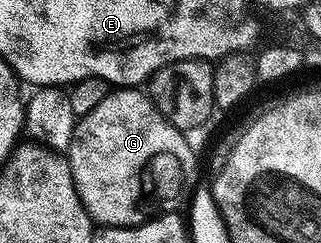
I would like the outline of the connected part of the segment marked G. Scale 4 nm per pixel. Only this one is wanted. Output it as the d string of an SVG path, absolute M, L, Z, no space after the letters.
M139 89L111 90L101 105L76 122L71 145L65 152L83 208L103 227L135 227L156 215L178 212L197 183L195 151L187 140L190 138L155 108L150 94L141 92Z

